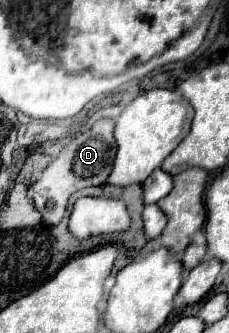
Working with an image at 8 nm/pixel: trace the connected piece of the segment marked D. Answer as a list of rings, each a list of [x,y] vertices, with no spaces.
[[[99,119],[89,131],[77,135],[69,145],[65,145],[61,149],[59,157],[49,163],[49,167],[43,171],[41,179],[31,187],[33,205],[41,211],[43,221],[47,225],[57,225],[63,219],[69,197],[75,191],[79,191],[79,179],[81,179],[81,189],[91,187],[91,185],[103,185],[107,181],[107,177],[113,169],[115,153],[117,153],[113,127],[115,127],[115,123],[111,119]]]

